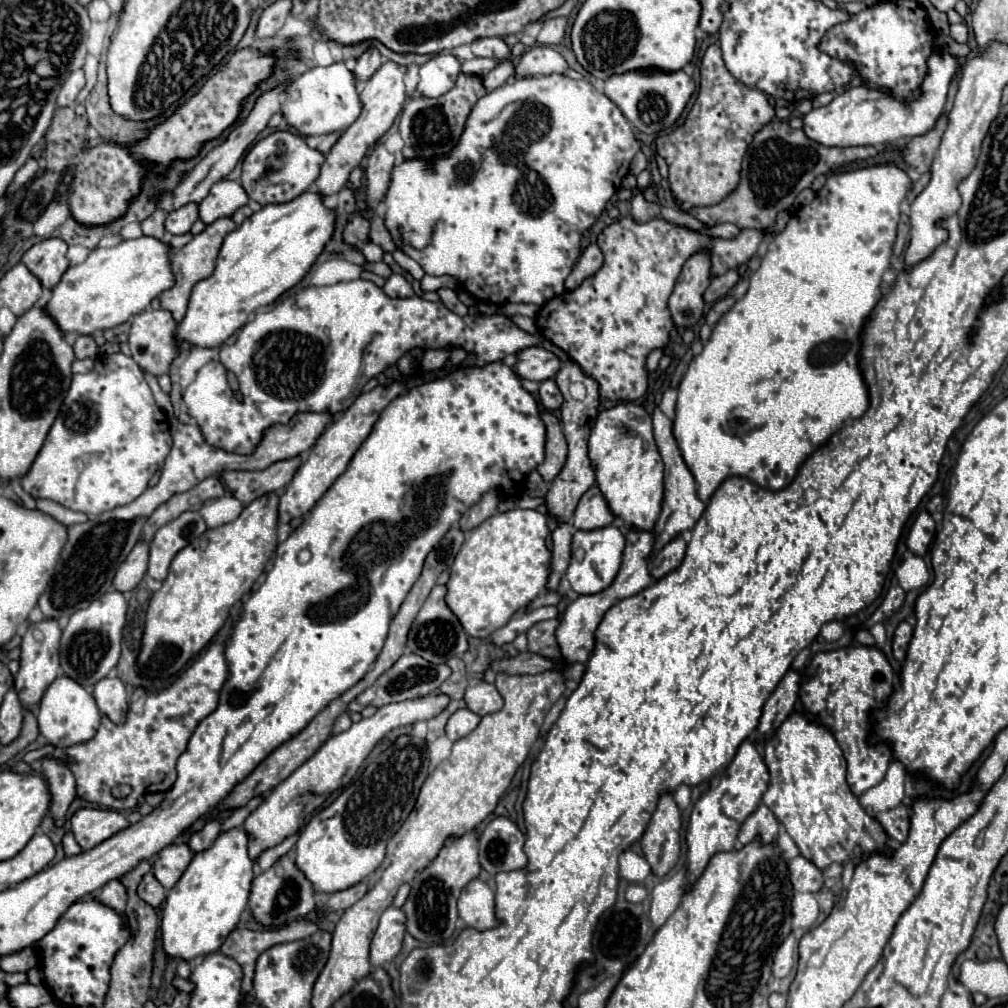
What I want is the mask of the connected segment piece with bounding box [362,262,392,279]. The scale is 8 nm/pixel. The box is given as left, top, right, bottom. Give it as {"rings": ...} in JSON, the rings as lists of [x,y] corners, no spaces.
{"rings":[[[366,262],[366,264],[362,266],[362,270],[374,272],[374,274],[378,274],[378,276],[382,276],[386,279],[392,274],[391,268],[387,264],[384,264],[384,262],[376,262],[376,264],[370,264],[370,262]]]}

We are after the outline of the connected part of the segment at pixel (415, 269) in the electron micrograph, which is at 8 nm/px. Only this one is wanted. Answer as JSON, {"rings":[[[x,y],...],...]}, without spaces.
{"rings":[[[396,249],[393,253],[394,260],[404,269],[406,270],[415,280],[421,280],[425,275],[424,270],[421,266],[407,256],[402,250]]]}

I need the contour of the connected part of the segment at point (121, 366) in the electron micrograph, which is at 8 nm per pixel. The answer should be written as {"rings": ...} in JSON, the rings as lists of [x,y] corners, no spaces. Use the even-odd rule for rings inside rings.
{"rings":[[[102,354],[96,358],[94,368],[86,374],[74,374],[72,386],[66,394],[62,410],[46,436],[46,442],[34,460],[30,472],[22,478],[24,492],[34,498],[46,498],[58,502],[70,510],[86,514],[102,514],[136,500],[146,488],[172,446],[168,418],[156,406],[150,386],[146,384],[140,366],[118,354]]]}

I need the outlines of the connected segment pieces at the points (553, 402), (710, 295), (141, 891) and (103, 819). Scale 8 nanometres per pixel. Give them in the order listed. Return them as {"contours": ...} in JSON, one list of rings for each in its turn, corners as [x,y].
{"contours":[[[[550,378],[550,380],[544,380],[540,382],[540,390],[538,390],[538,396],[540,396],[540,404],[546,408],[546,410],[558,410],[562,406],[562,394],[556,386],[556,382]]],[[[728,270],[726,274],[712,278],[708,290],[704,292],[704,300],[706,300],[708,304],[714,304],[716,300],[724,298],[724,296],[732,290],[732,286],[738,282],[738,278],[740,278],[740,276],[738,276],[738,270]]],[[[146,874],[144,880],[138,886],[138,896],[148,902],[152,908],[158,908],[164,900],[166,900],[166,890],[160,886],[160,882],[156,882],[154,874]]],[[[82,808],[70,818],[72,834],[82,850],[90,850],[130,826],[124,814],[104,808]]]]}

